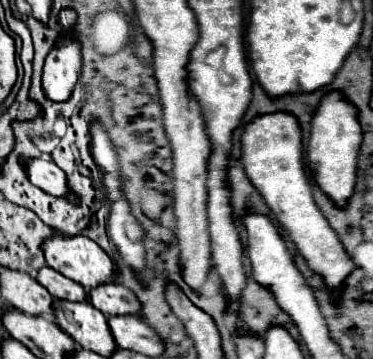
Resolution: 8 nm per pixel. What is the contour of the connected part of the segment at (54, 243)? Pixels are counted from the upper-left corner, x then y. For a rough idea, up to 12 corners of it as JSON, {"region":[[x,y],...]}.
{"region":[[49,236],[47,264],[85,290],[117,278],[115,262],[89,238]]}

